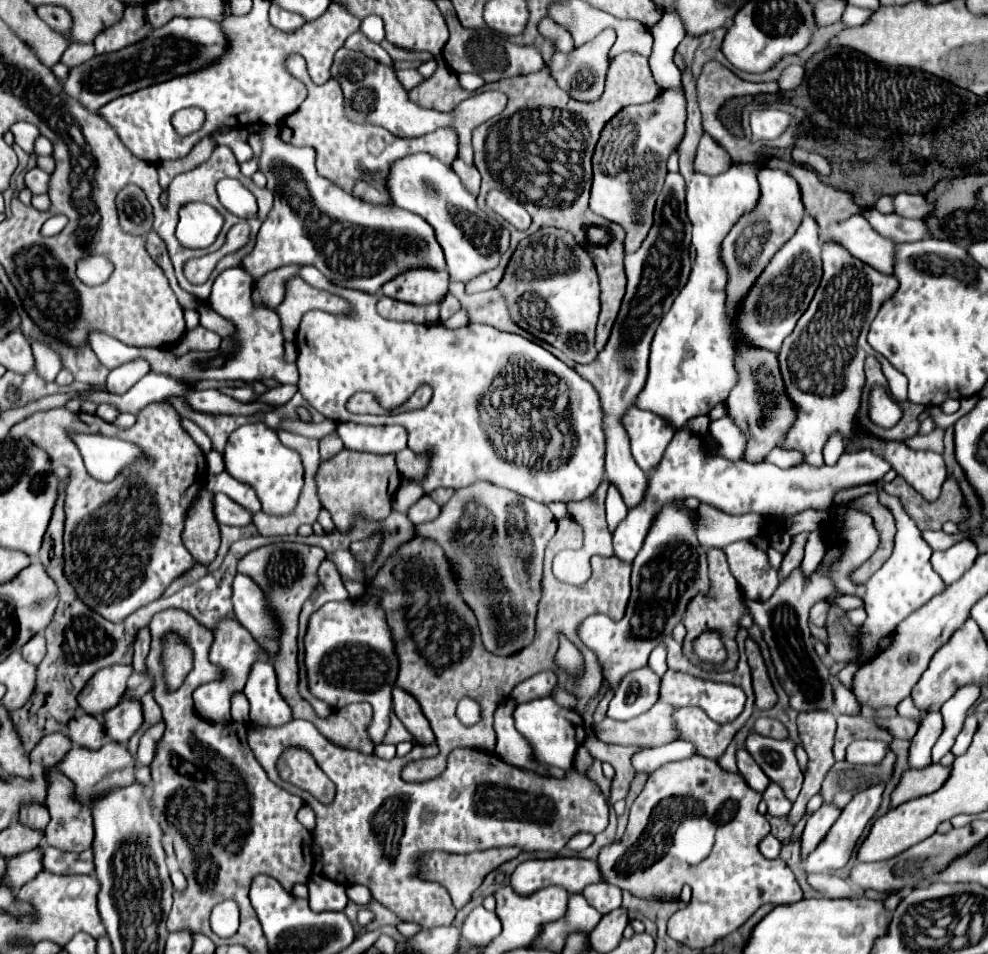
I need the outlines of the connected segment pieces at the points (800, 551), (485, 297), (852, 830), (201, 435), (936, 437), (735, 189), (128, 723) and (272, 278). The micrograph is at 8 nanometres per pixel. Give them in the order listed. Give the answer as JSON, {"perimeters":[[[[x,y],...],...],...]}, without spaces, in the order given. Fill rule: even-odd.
{"perimeters":[[[[800,533],[794,537],[794,545],[788,549],[788,553],[784,555],[784,561],[782,561],[782,567],[780,567],[780,573],[778,577],[788,577],[788,573],[802,561],[804,557],[804,543],[806,543],[808,535],[806,533]]],[[[498,289],[474,293],[474,295],[464,293],[464,299],[460,299],[460,303],[468,305],[468,313],[472,317],[472,323],[488,323],[496,329],[528,337],[528,333],[524,329],[516,327],[516,323],[510,319],[506,299]]],[[[874,785],[872,789],[866,789],[864,793],[858,793],[858,795],[856,795],[856,801],[850,801],[850,803],[842,809],[842,817],[832,825],[832,829],[826,833],[826,837],[820,841],[820,845],[806,857],[806,863],[804,863],[806,873],[838,871],[838,869],[842,869],[842,867],[850,861],[858,839],[862,837],[866,825],[870,823],[870,819],[874,817],[874,813],[876,813],[878,807],[880,807],[882,791],[884,791],[884,785]]],[[[180,417],[180,423],[182,423],[182,427],[192,435],[192,439],[202,447],[202,451],[207,454],[210,453],[210,449],[212,449],[212,441],[210,441],[210,437],[196,423],[192,423],[190,419],[186,419],[186,417]]],[[[936,427],[932,433],[910,437],[904,443],[916,451],[934,451],[934,453],[942,455],[942,451],[944,451],[944,429]]],[[[732,165],[726,173],[716,177],[694,173],[688,183],[686,203],[694,227],[692,245],[696,247],[696,261],[688,283],[656,329],[648,379],[636,399],[636,407],[660,413],[660,417],[668,417],[676,427],[686,427],[692,417],[700,413],[708,415],[712,407],[728,399],[738,383],[736,355],[740,353],[740,343],[778,353],[784,337],[792,333],[820,285],[820,229],[812,217],[806,217],[796,235],[770,259],[744,301],[740,301],[736,319],[728,319],[728,271],[720,257],[720,243],[740,215],[756,207],[759,198],[760,186],[754,165]]],[[[122,699],[114,709],[104,713],[106,735],[112,741],[128,743],[142,723],[144,723],[144,715],[142,715],[140,699]]],[[[288,265],[280,267],[272,273],[266,273],[260,277],[254,285],[254,303],[256,305],[268,305],[268,307],[278,307],[284,301],[286,295],[286,281],[292,277],[298,277],[300,267],[298,265]]]]}

